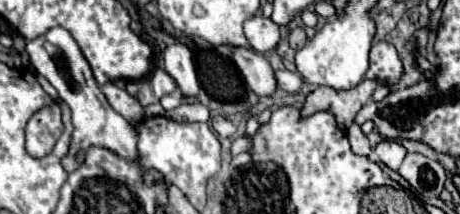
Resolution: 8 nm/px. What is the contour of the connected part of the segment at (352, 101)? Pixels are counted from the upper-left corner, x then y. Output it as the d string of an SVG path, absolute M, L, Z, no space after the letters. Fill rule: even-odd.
M368 78L350 90L334 90L328 86L316 86L306 98L302 116L310 116L318 110L328 110L336 116L338 126L346 130L354 122L354 116L360 110L360 106L372 96L376 86L378 82Z

